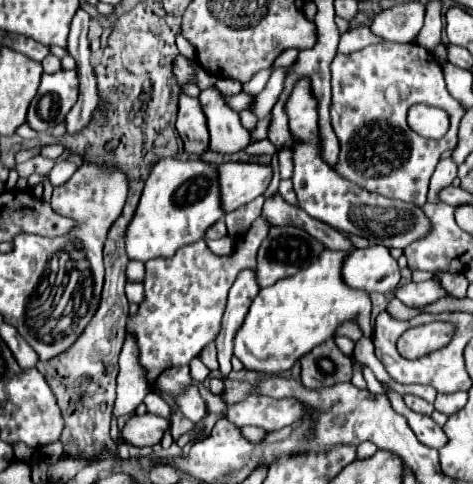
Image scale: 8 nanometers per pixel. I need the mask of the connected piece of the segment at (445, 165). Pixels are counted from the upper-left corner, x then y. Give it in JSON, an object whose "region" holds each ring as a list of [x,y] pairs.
{"region":[[[447,152],[447,154],[441,158],[439,166],[435,168],[435,174],[433,174],[433,178],[431,178],[431,186],[429,186],[429,196],[427,196],[427,200],[429,200],[429,202],[439,202],[439,200],[437,200],[439,190],[445,188],[445,186],[449,186],[455,176],[457,176],[457,166],[455,166],[455,162],[451,162],[451,152]]]}

